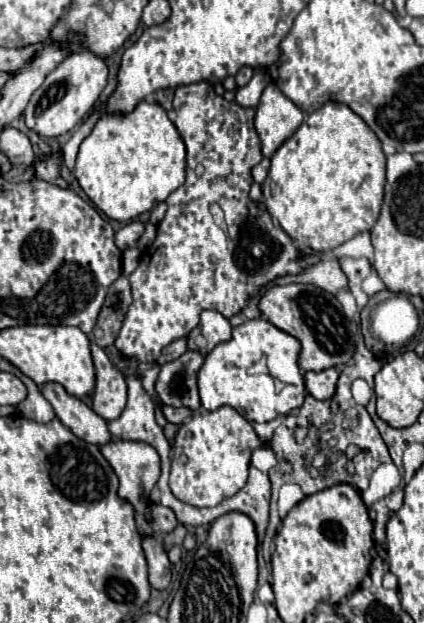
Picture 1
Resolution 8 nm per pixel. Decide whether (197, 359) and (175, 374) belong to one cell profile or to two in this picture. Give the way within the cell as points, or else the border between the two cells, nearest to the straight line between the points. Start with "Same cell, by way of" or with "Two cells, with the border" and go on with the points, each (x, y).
Same cell, by way of (188, 373)

